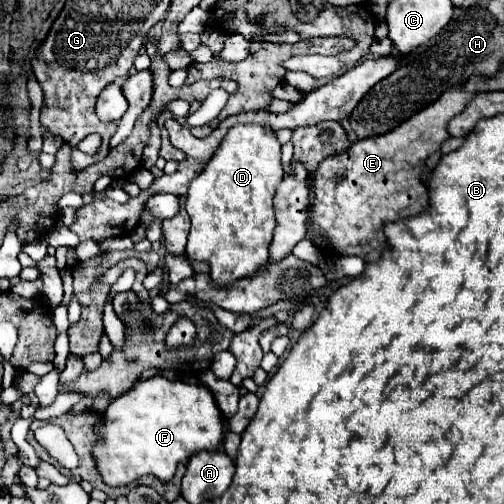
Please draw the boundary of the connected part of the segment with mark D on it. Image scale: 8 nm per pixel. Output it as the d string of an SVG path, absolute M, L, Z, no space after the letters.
M234 125L220 149L204 167L204 173L192 181L186 199L186 211L192 219L186 255L190 261L202 261L210 265L210 281L214 285L232 285L242 277L254 277L268 261L268 245L272 241L274 219L274 195L282 181L280 143L268 125Z

